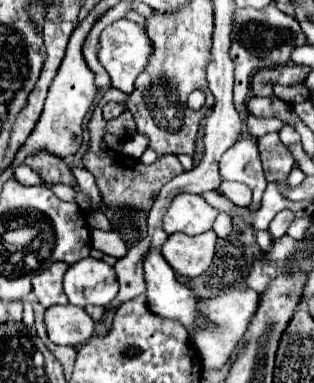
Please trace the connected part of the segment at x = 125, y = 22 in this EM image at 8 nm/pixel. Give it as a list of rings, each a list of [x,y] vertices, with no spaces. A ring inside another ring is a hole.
[[[121,19],[113,25],[109,25],[103,33],[101,33],[101,41],[99,41],[99,61],[103,63],[103,67],[107,69],[109,77],[111,77],[111,85],[123,93],[131,93],[135,87],[135,79],[147,69],[149,59],[153,53],[153,41],[147,35],[147,29],[135,21],[129,19]]]

